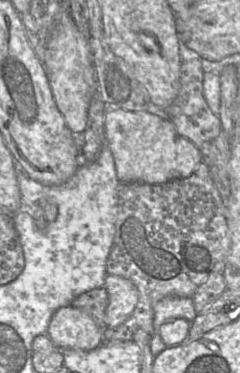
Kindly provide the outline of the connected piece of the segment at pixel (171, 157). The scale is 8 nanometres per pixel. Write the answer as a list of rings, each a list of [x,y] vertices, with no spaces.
[[[108,108],[104,117],[105,144],[110,148],[117,178],[120,183],[165,184],[172,180],[189,177],[202,162],[200,150],[176,131],[168,118],[162,118],[148,111],[126,111]]]

